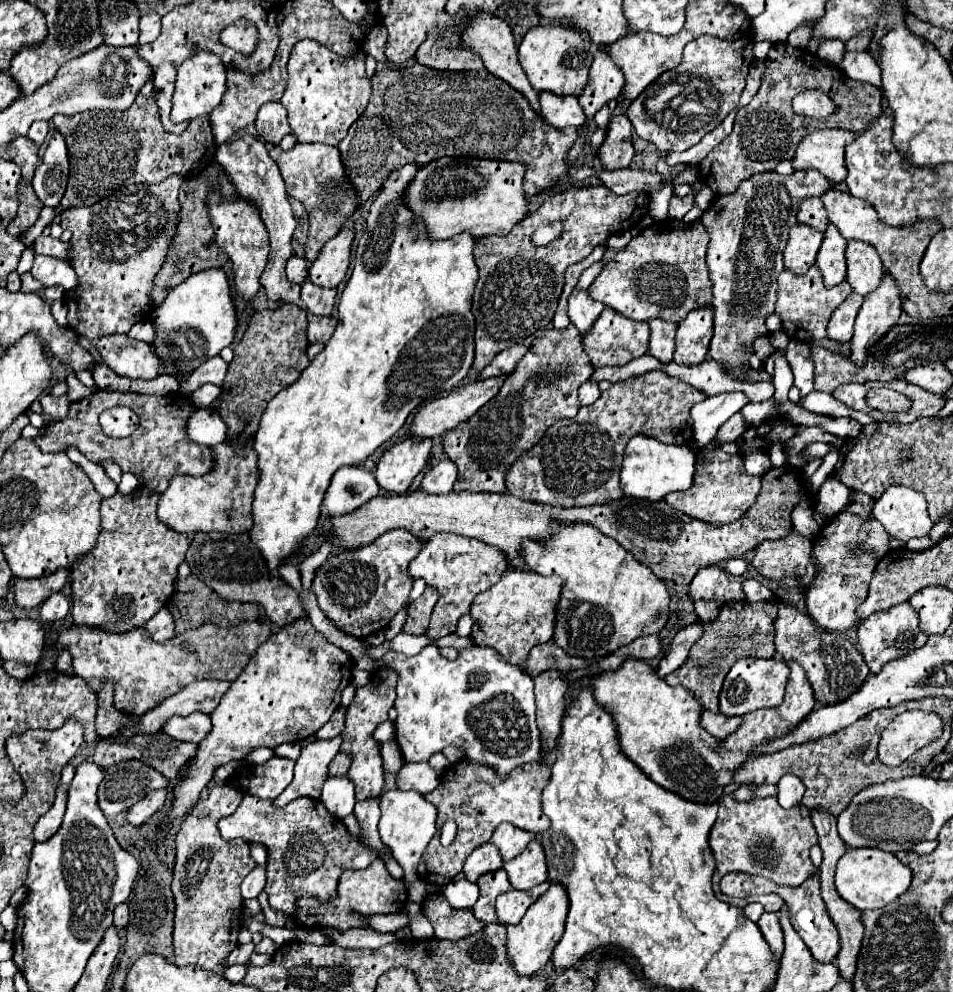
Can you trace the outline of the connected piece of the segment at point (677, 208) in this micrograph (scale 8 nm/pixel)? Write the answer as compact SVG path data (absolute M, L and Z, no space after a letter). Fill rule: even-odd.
M694 182L694 194L688 194L684 198L678 198L678 196L672 196L670 198L670 204L668 204L668 218L676 218L676 220L682 220L684 214L694 206L694 196L696 192L700 190L700 182Z

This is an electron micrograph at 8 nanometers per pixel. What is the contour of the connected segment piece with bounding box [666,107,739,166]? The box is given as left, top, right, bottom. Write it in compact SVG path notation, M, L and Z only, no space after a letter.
M736 107L728 114L724 121L722 121L722 124L714 128L712 132L708 132L708 134L706 134L698 144L692 146L690 150L686 150L686 152L682 152L682 154L680 154L680 152L678 152L678 154L668 154L668 158L666 158L668 166L676 166L676 164L699 164L715 146L732 132L738 109L739 108Z

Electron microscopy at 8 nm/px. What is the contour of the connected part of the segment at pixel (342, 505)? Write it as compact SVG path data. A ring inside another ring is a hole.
M356 466L356 468L340 468L336 476L332 476L332 484L324 496L324 510L330 518L350 514L368 500L372 500L380 492L380 486L372 472Z

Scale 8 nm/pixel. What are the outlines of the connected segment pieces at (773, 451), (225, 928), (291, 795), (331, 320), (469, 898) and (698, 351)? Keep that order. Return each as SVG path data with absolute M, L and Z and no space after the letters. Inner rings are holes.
M774 444L770 448L770 462L772 462L772 468L780 468L782 464L786 464L786 454L780 444Z
M228 784L214 786L206 800L184 818L176 834L176 866L172 876L172 894L176 902L174 912L174 956L176 966L200 966L216 974L224 974L228 954L238 946L238 932L242 928L242 896L240 882L256 866L250 856L250 844L242 839L222 840L216 822L232 814L242 800L242 792Z
M334 736L328 740L316 740L302 748L300 758L296 760L294 768L294 780L292 784L272 802L274 806L286 806L288 802L308 796L308 798L320 798L320 788L324 780L328 778L328 764L340 750L342 736Z
M308 314L308 342L310 344L328 342L334 330L336 330L336 318L334 316L318 318L314 314Z
M452 880L442 888L442 894L452 908L472 908L478 900L478 886L470 880Z
M698 308L690 312L676 332L676 352L673 361L684 366L704 362L712 338L712 308Z

